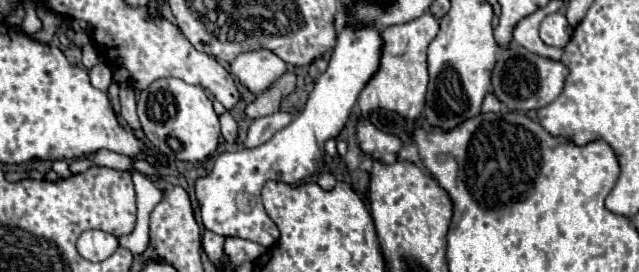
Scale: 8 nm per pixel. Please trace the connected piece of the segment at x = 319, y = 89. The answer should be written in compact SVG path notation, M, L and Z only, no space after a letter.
M344 26L338 34L336 40L336 48L332 52L328 70L316 80L316 86L302 110L300 116L296 116L286 128L282 128L280 132L276 132L266 144L252 148L252 150L236 150L236 152L224 152L216 158L214 168L210 174L196 178L196 200L200 206L200 214L202 214L202 224L206 226L206 230L212 230L220 236L236 236L236 238L244 238L244 240L252 240L258 242L266 248L270 248L280 232L276 228L276 224L268 218L268 214L262 208L262 200L260 200L260 190L268 180L280 180L286 184L296 184L306 180L308 176L318 174L322 162L320 158L324 156L324 142L328 138L334 138L340 134L340 130L344 128L352 106L356 104L356 98L360 94L360 90L366 86L366 82L372 78L372 74L378 70L378 60L380 60L380 48L382 48L382 38L380 32L374 28L362 28L362 30L352 30L348 26Z

